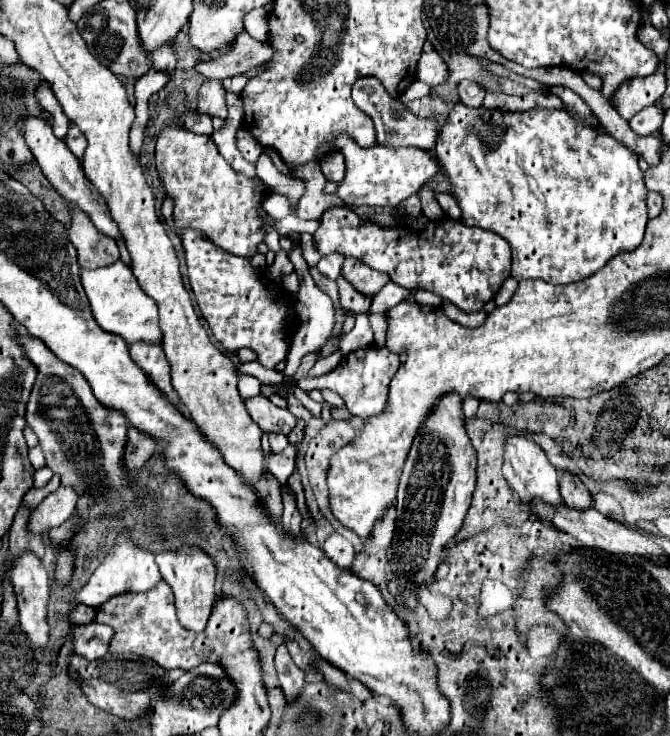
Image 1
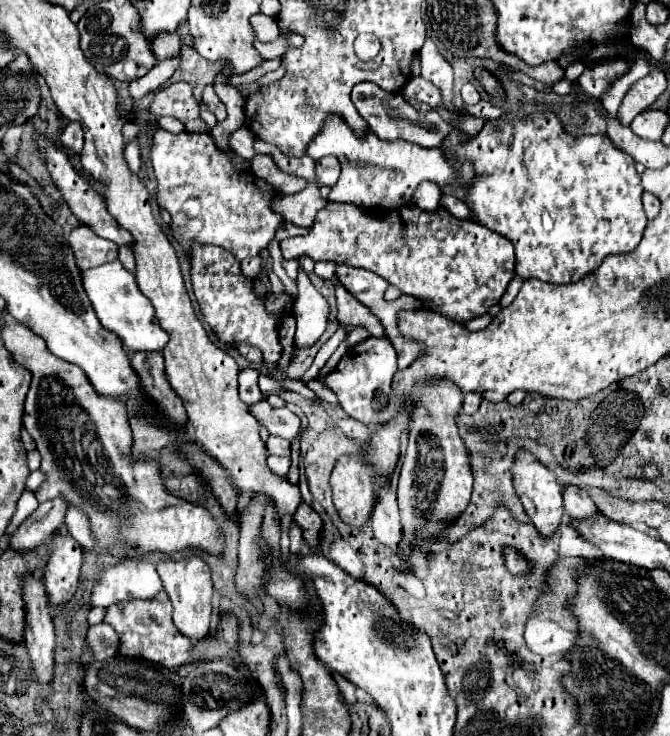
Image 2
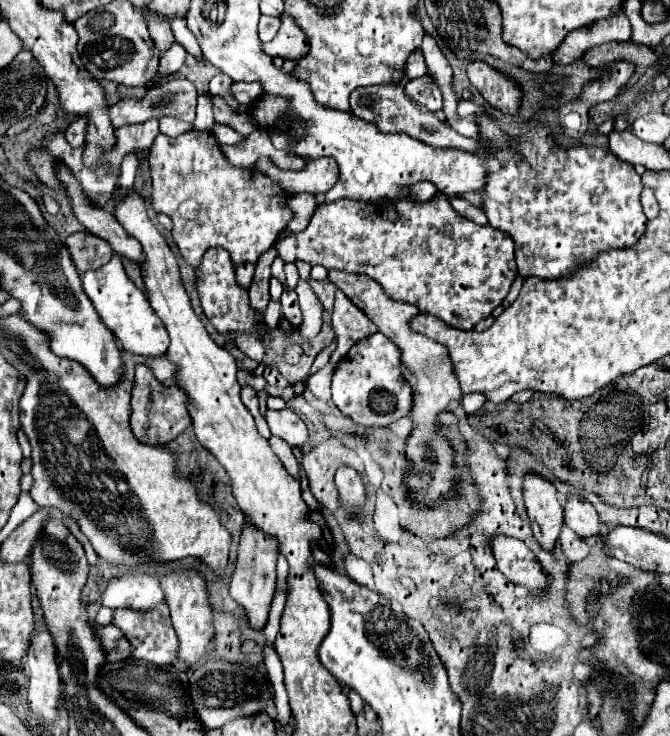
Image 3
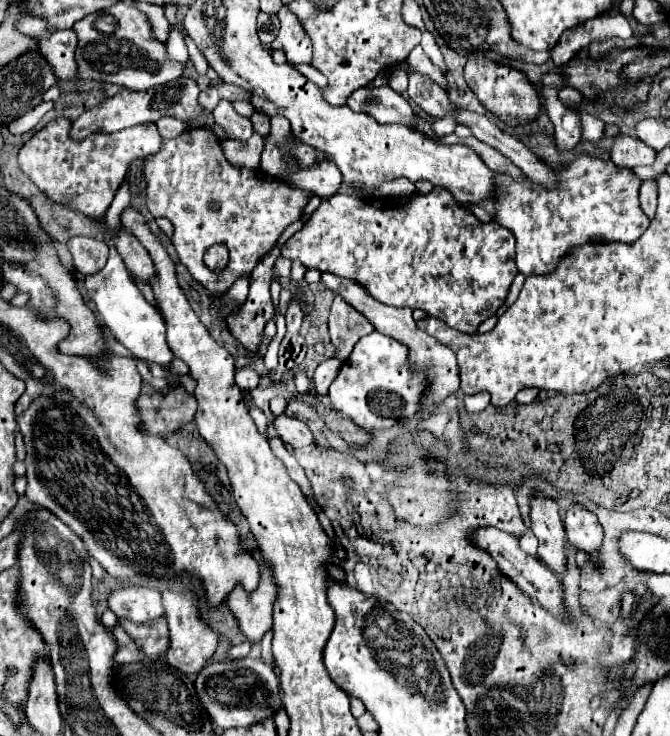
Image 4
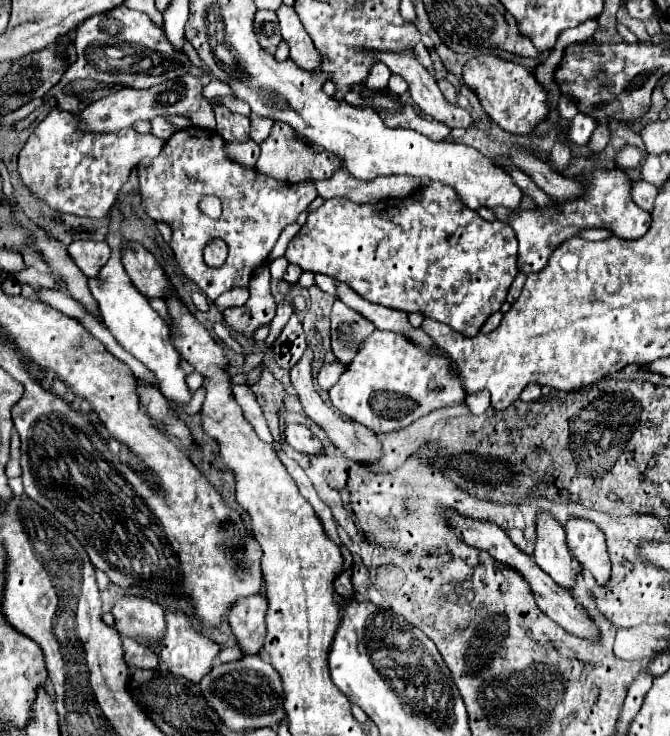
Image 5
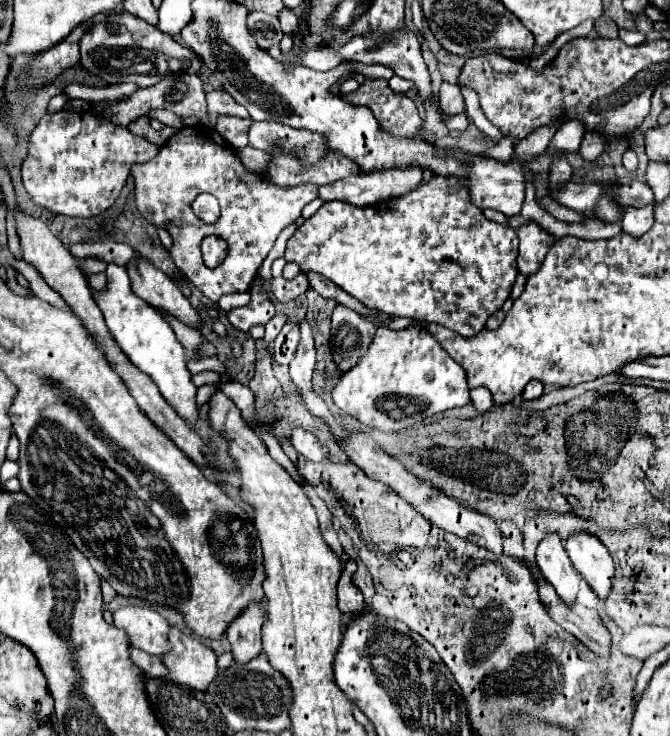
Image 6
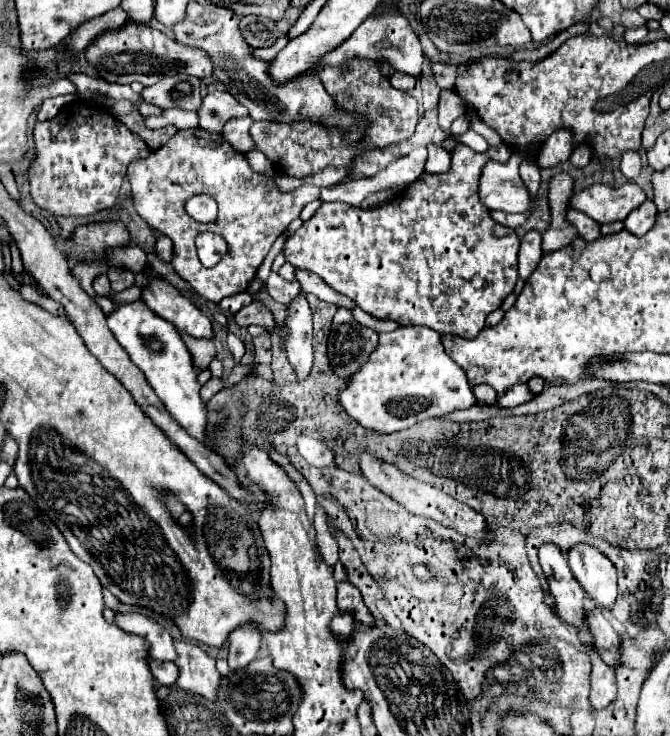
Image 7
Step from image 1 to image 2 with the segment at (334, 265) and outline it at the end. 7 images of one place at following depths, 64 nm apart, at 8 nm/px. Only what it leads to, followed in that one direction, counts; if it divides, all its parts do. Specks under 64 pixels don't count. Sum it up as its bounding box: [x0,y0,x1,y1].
[314,262,336,280]

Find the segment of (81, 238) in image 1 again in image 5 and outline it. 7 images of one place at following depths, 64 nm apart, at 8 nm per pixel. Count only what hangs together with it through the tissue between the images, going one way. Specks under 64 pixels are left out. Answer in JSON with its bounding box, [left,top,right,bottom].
[68,240,110,278]

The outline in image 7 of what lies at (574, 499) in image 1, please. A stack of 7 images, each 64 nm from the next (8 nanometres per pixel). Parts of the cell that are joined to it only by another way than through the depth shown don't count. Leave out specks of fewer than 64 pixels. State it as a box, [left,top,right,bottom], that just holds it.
[568,544,618,610]

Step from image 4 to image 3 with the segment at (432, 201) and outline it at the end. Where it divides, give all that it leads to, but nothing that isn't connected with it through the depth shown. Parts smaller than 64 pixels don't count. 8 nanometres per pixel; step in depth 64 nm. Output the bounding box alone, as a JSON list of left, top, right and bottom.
[276,192,516,330]

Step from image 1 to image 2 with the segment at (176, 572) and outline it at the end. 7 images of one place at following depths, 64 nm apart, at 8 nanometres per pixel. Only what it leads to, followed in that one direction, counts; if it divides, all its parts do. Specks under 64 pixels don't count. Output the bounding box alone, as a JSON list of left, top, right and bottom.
[158,556,212,644]

